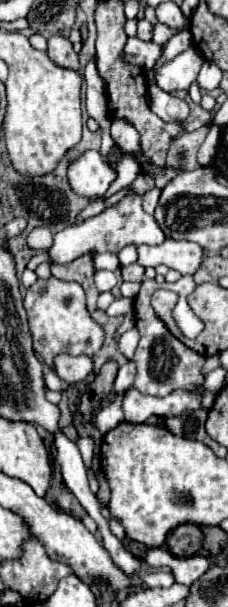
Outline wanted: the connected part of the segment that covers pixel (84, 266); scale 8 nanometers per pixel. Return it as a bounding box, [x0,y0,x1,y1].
[52,254,98,312]

